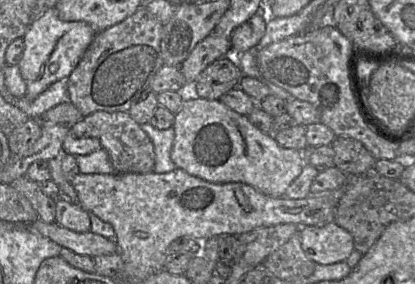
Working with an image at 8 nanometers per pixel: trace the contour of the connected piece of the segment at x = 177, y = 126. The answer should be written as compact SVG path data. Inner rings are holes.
M184 92L182 93L185 96L185 100L183 102L181 110L175 115L175 122L173 125L175 138L171 150L171 159L175 163L176 167L178 169L186 171L188 174L192 176L198 177L210 183L244 183L257 189L265 195L274 198L283 197L287 188L301 174L303 167L305 166L303 153L299 150L287 149L280 146L273 138L273 134L263 133L248 120L247 116L241 115L233 111L219 100L207 100L199 97L194 97L193 95L186 95Z

